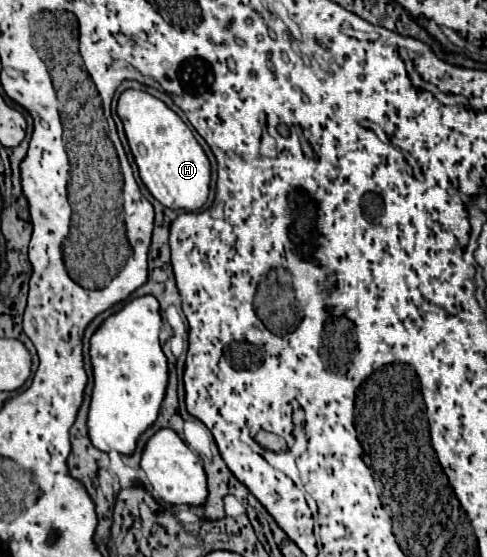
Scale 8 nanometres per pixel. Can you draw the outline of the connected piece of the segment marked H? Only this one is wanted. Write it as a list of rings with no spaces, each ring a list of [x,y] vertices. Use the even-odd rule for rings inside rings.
[[[125,90],[117,104],[129,148],[147,190],[171,210],[199,210],[209,196],[211,164],[189,126],[165,102],[143,90]]]

